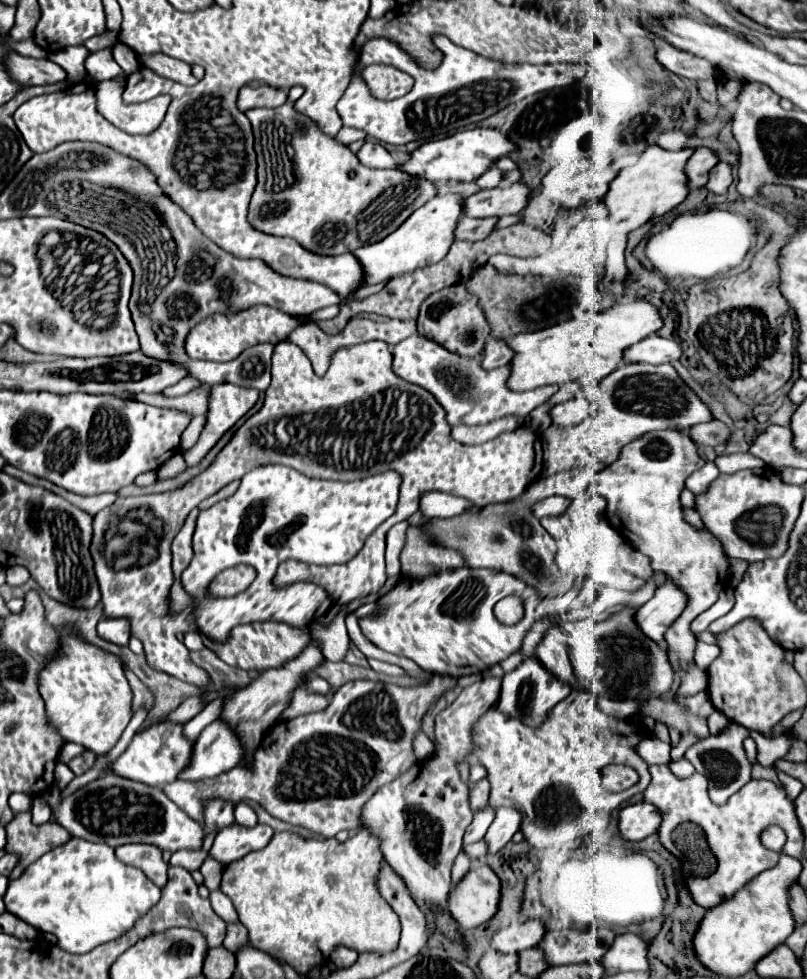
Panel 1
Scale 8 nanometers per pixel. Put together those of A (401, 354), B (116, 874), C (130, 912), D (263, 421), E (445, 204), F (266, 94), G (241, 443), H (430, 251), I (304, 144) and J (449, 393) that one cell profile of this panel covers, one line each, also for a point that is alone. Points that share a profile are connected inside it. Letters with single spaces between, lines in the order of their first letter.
A J
B C
D G
E H
F
I

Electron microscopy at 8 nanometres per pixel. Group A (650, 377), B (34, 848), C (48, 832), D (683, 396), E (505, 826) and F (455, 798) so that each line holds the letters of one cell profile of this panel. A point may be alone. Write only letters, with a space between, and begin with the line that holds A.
A D
B C
E
F

